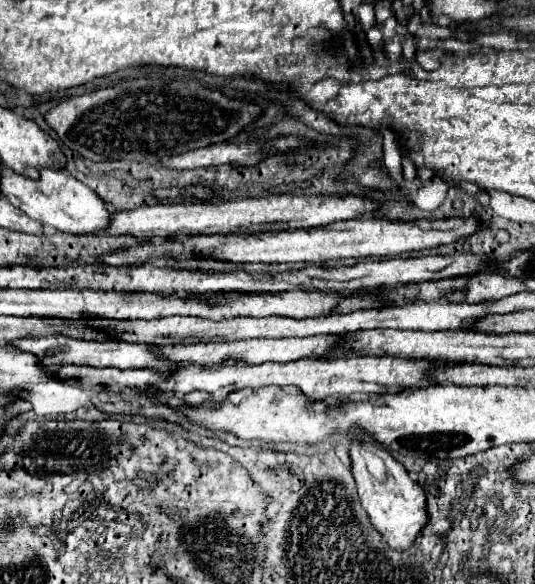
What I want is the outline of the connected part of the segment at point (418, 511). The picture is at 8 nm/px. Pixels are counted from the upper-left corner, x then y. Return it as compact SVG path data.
M354 442L350 448L350 458L352 458L352 476L358 484L358 496L362 500L362 508L368 512L372 526L380 532L380 536L384 538L384 542L388 546L392 546L394 550L408 550L408 546L412 546L412 542L420 536L420 530L424 530L424 526L428 524L428 510L426 510L426 494L424 488L410 478L410 474L406 472L406 468L396 462L386 450L376 448L374 450L376 456L380 456L388 468L390 480L386 484L380 484L366 468L364 458L360 454L360 446Z

